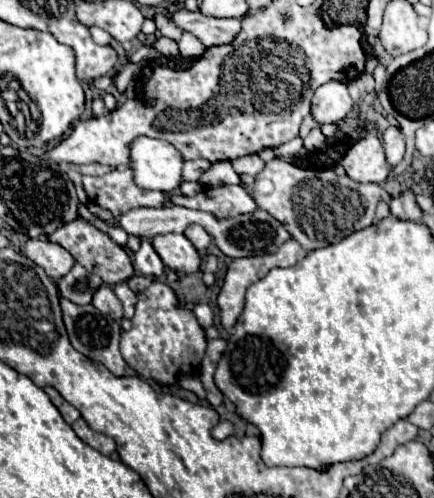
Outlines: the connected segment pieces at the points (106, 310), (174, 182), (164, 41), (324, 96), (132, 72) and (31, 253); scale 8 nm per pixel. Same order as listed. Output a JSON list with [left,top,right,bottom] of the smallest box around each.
[[92,284,122,322],[130,136,182,192],[154,36,178,56],[312,80,354,126],[115,63,138,93],[22,240,74,280]]

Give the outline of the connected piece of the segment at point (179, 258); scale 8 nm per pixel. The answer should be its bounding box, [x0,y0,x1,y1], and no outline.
[152,234,200,274]

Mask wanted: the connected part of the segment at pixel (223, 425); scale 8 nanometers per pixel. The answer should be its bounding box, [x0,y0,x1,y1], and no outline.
[212,420,232,440]

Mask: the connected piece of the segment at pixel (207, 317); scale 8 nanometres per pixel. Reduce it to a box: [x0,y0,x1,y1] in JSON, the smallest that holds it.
[192,304,212,328]

